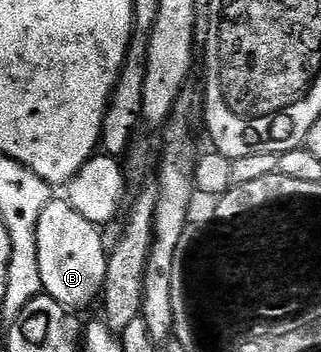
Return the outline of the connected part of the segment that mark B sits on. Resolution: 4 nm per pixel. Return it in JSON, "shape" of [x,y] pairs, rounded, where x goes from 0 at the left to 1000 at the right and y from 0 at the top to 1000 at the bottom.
{"shape":[[[162,563],[118,622],[115,685],[118,685],[118,744],[128,767],[128,798],[137,835],[165,847],[171,858],[221,884],[246,884],[246,875],[265,872],[305,852],[318,815],[324,810],[327,770],[336,764],[336,705],[315,668],[318,653],[296,642],[249,602],[209,574],[206,563]]]}

